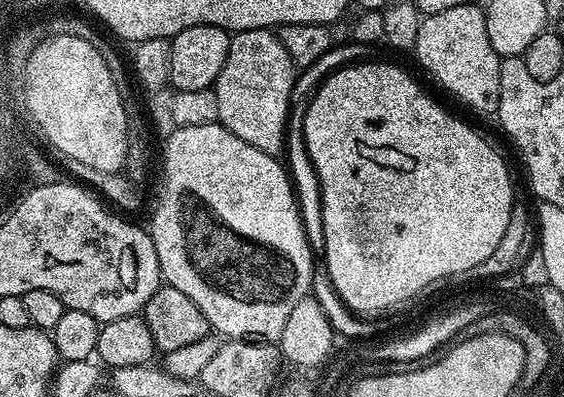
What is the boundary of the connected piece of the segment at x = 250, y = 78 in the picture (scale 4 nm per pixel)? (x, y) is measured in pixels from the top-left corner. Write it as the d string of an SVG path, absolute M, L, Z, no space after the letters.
M271 29L233 33L228 58L212 85L216 94L217 123L236 134L236 138L244 138L248 146L256 146L256 150L264 150L269 156L281 157L286 147L286 116L290 112L295 79L292 58L288 58L288 50L280 46Z

